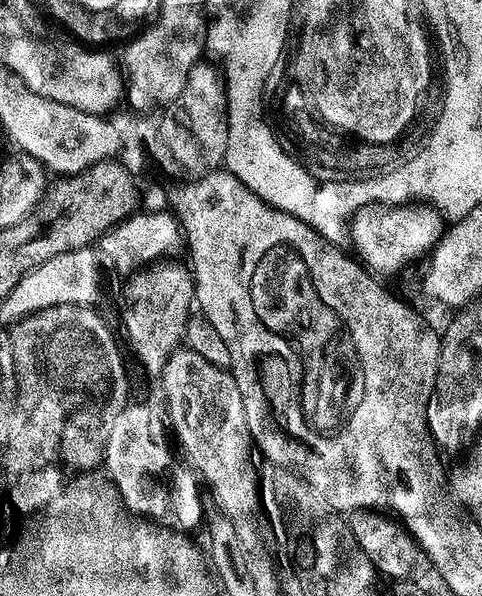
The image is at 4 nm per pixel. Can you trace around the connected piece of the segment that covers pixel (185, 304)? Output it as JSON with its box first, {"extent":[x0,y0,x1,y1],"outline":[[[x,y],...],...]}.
{"extent":[120,262,194,373],"outline":[[[156,262],[143,270],[137,271],[127,281],[128,293],[124,296],[124,309],[120,312],[120,320],[124,323],[124,336],[136,355],[136,360],[148,372],[163,373],[166,362],[177,351],[178,345],[185,339],[185,329],[190,321],[188,311],[194,308],[194,281],[191,271],[172,262]]]}

